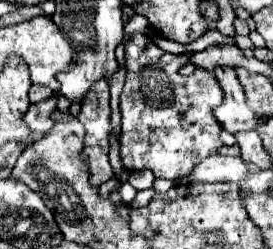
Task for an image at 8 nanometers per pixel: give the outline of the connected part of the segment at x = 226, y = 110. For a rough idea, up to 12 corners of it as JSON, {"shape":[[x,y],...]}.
{"shape":[[233,68],[213,70],[225,94],[213,110],[231,134],[255,130],[243,86]]}

